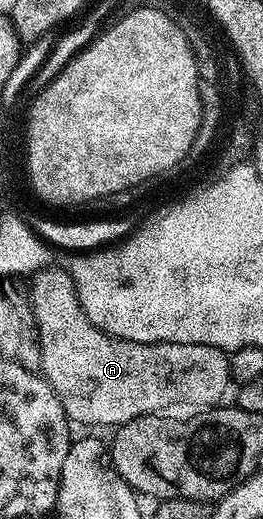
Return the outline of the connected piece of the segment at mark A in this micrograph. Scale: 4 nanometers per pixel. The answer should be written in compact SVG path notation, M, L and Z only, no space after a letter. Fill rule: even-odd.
M42 268L32 275L33 283L27 299L33 310L38 344L41 346L41 368L49 387L57 393L63 412L70 423L81 426L116 428L145 414L161 414L168 406L213 408L222 401L225 389L231 386L229 354L207 344L175 344L174 342L128 342L103 333L83 312L79 296L68 269Z

